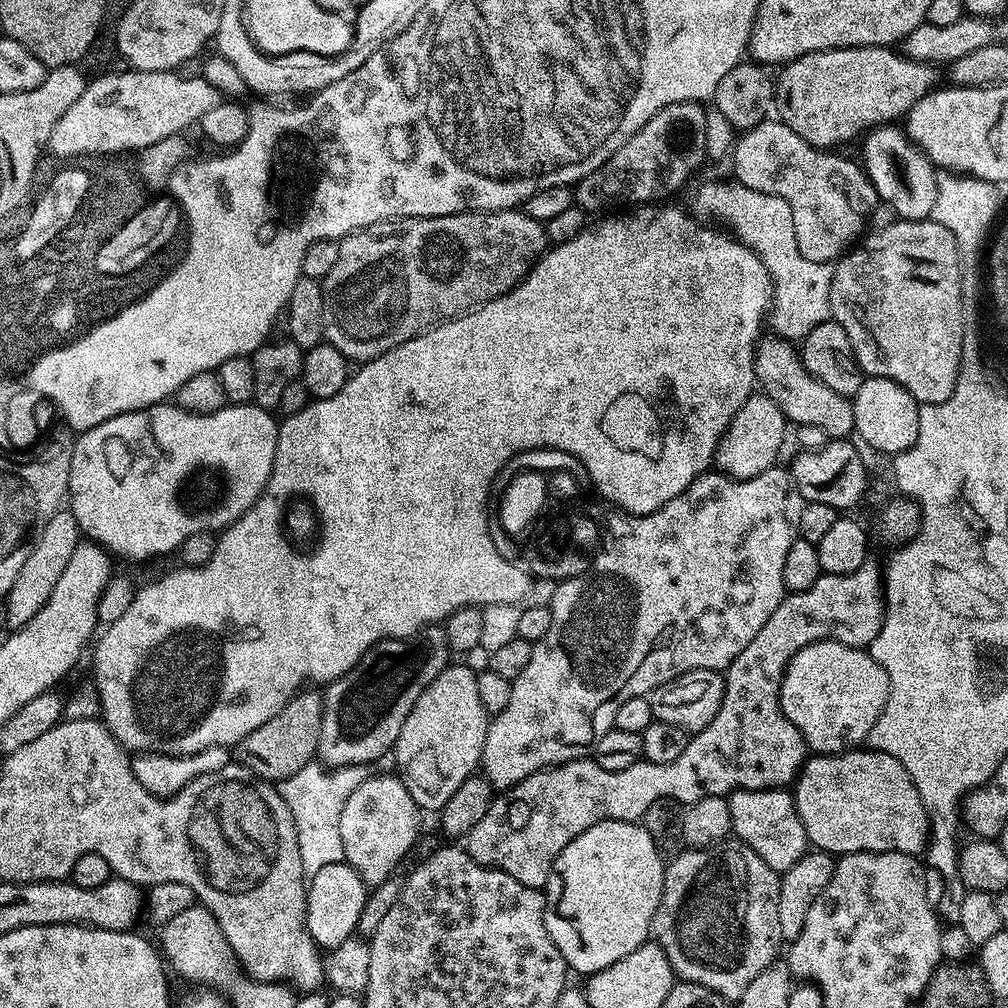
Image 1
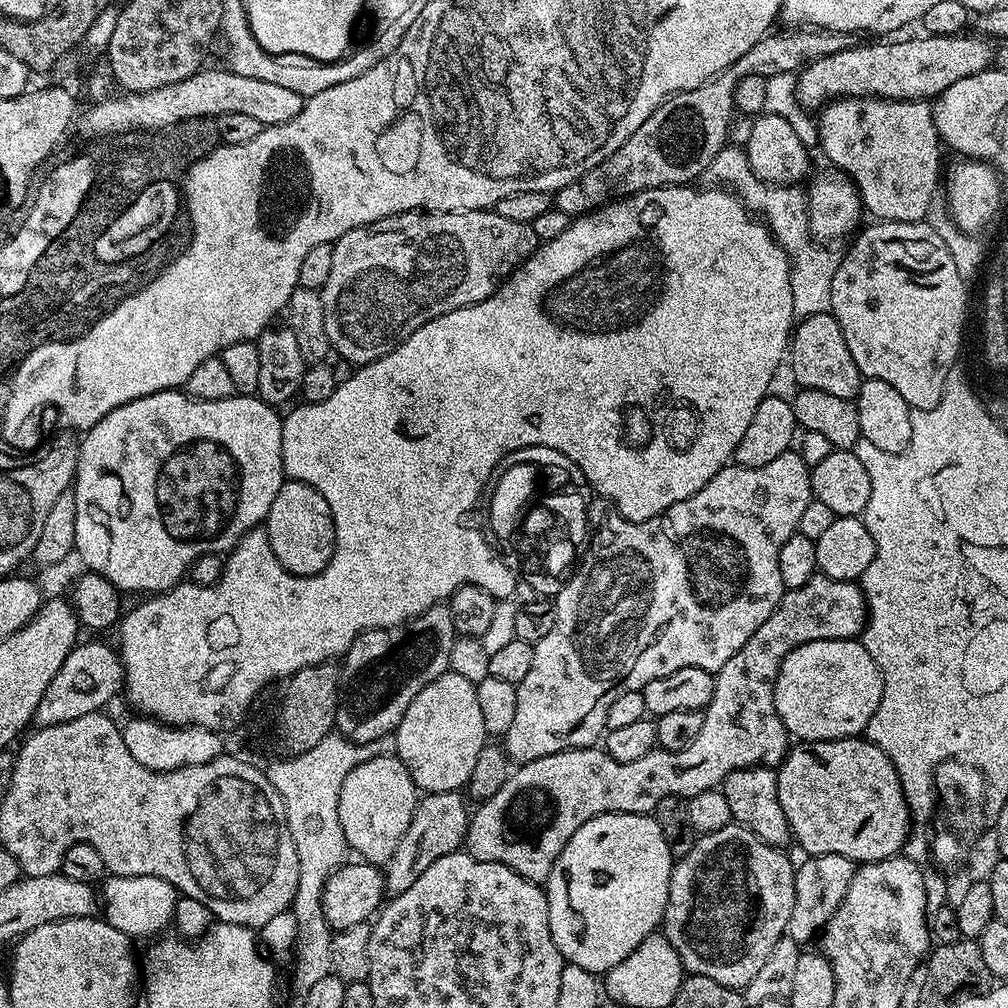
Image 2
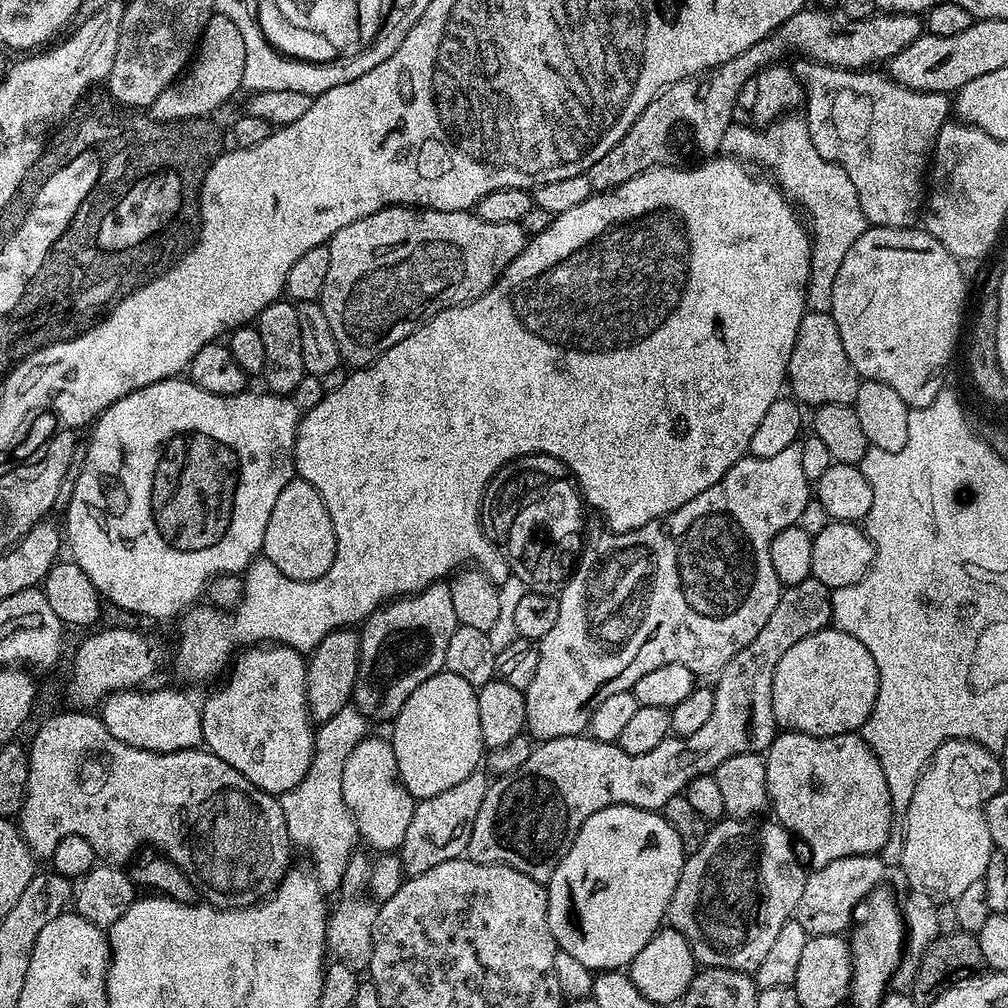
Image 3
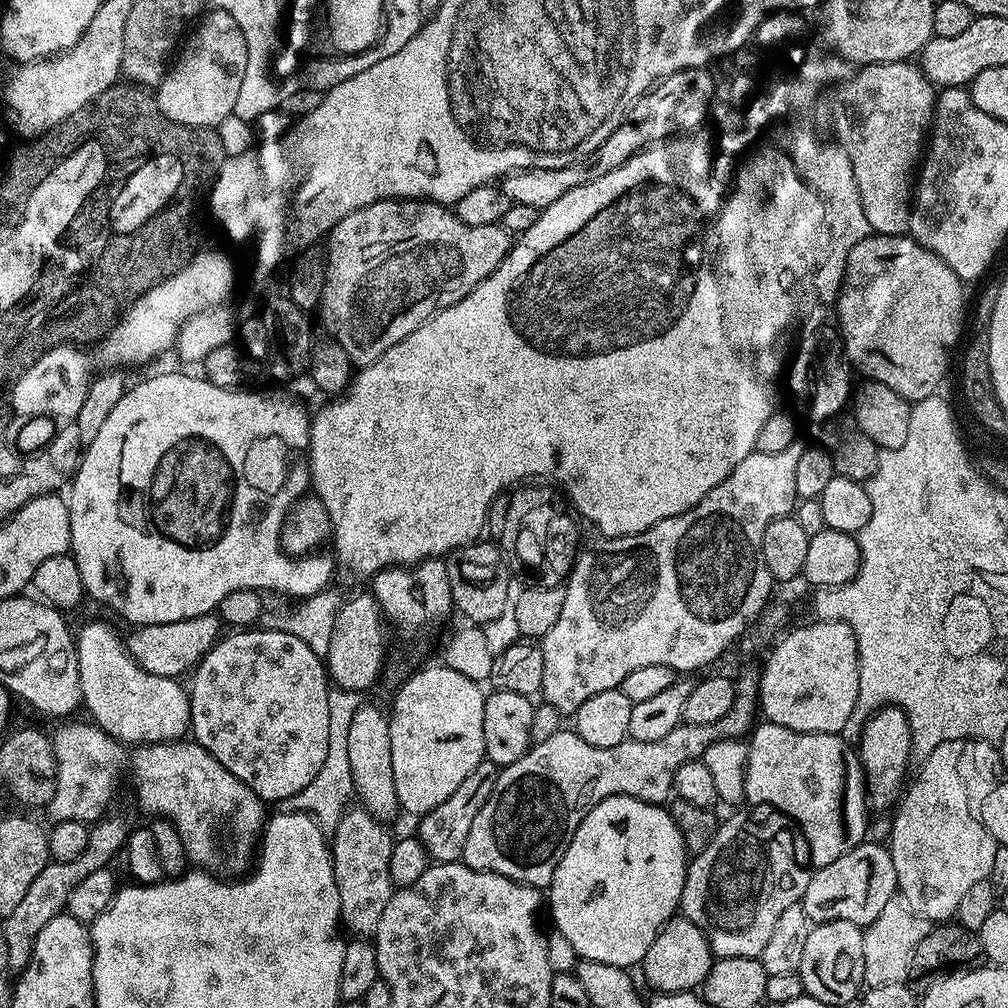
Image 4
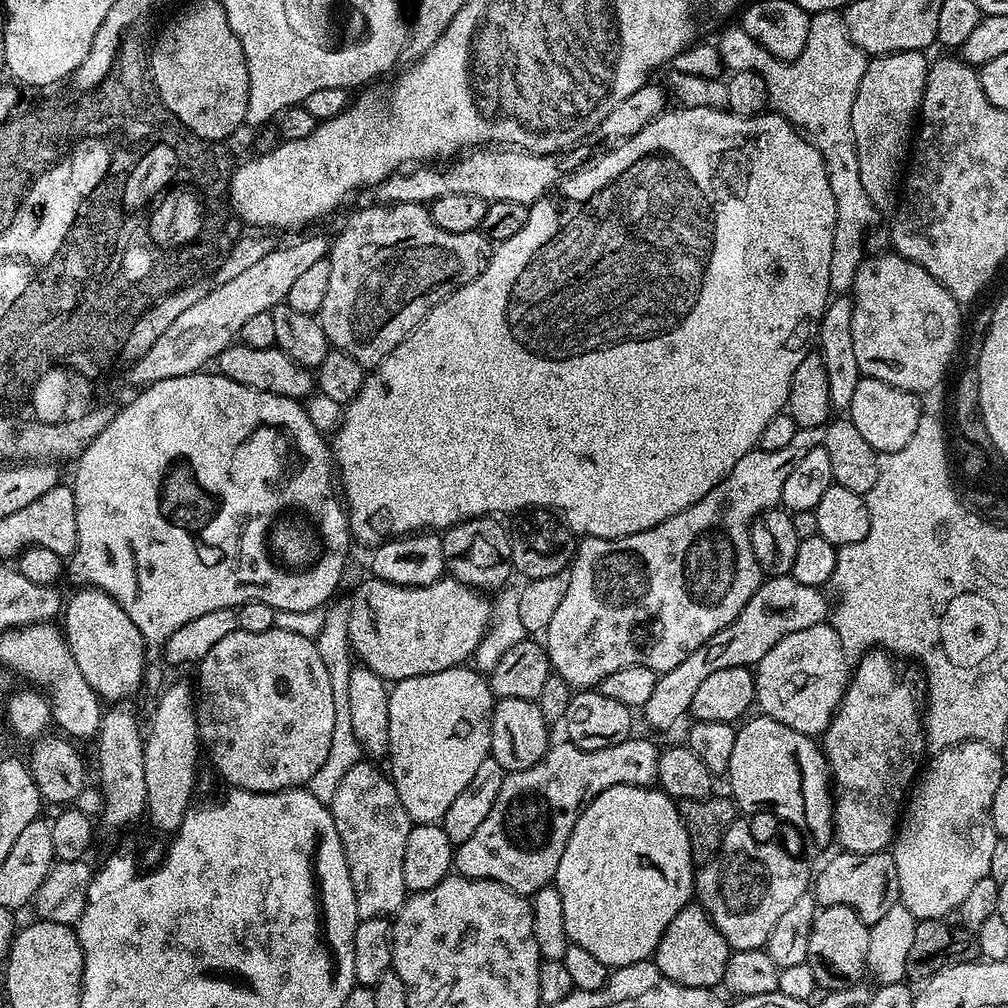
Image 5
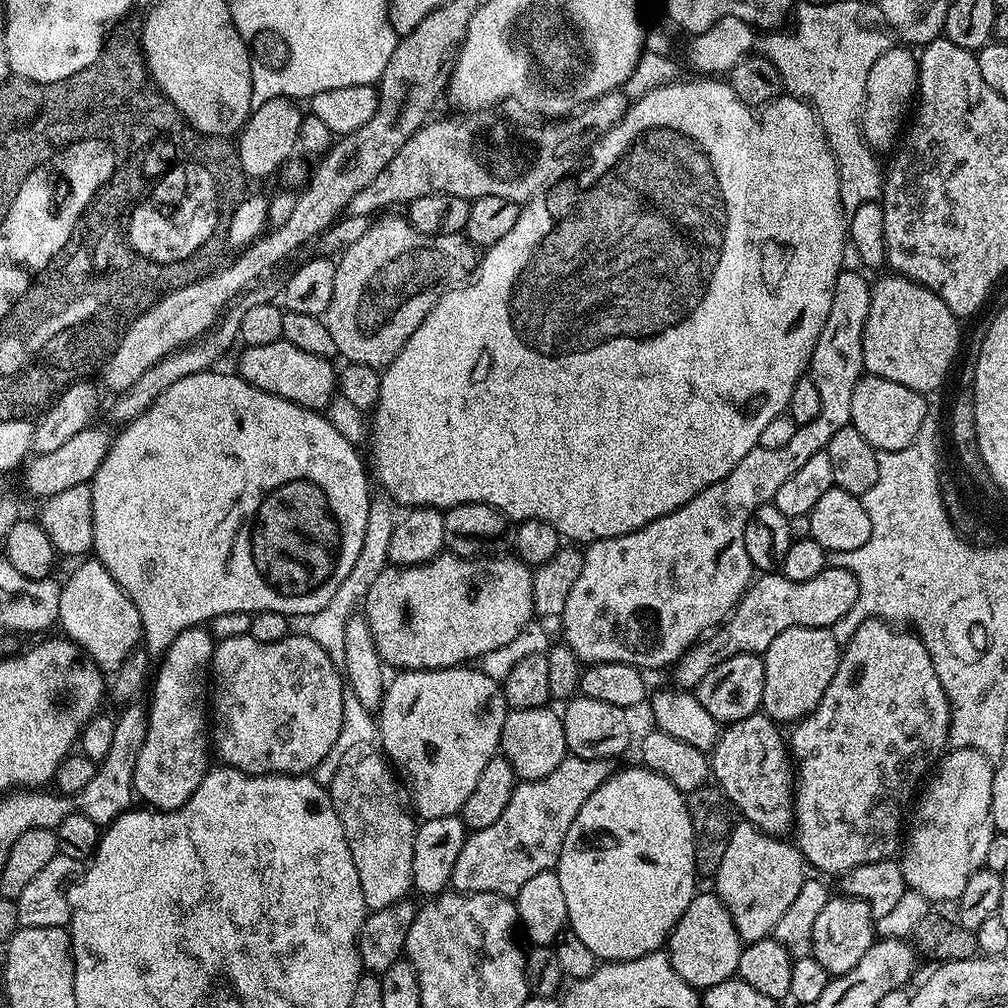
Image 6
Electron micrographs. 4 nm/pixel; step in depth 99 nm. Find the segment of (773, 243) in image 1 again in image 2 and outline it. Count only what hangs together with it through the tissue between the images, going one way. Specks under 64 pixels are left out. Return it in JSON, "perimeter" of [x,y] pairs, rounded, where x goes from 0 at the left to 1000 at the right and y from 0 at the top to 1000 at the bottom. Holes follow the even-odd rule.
{"perimeter":[[[719,145],[708,153],[708,161],[699,169],[696,179],[699,184],[713,185],[731,194],[743,210],[762,223],[766,236],[775,242],[778,251],[786,260],[786,291],[788,312],[791,315],[807,313],[822,309],[825,304],[825,281],[829,271],[830,255],[820,250],[806,237],[802,226],[802,195],[799,188],[785,183],[761,183],[751,180],[748,169],[737,146]]]}

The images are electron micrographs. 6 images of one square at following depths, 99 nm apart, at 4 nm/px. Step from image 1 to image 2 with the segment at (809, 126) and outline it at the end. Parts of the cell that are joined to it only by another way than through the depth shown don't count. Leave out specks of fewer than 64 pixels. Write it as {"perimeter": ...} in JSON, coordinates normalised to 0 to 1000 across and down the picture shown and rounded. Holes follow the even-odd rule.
{"perimeter":[[[912,34],[906,40],[889,40],[886,44],[853,44],[833,50],[831,54],[819,54],[807,63],[795,67],[790,79],[790,99],[795,108],[813,109],[822,101],[828,101],[839,95],[867,95],[870,99],[920,99],[935,93],[938,85],[946,85],[953,77],[962,77],[962,73],[977,71],[986,63],[986,44],[983,39],[971,34],[953,34],[951,36],[922,36]]]}

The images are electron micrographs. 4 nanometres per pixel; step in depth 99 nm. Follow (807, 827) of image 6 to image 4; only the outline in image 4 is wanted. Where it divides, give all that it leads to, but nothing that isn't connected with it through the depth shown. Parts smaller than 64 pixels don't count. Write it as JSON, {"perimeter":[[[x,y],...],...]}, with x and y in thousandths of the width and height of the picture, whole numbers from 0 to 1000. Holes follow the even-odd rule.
{"perimeter":[[[878,700],[860,711],[852,726],[851,751],[853,761],[857,763],[859,789],[866,803],[884,803],[894,789],[893,777],[896,776],[905,754],[905,729],[899,708],[894,702]]]}

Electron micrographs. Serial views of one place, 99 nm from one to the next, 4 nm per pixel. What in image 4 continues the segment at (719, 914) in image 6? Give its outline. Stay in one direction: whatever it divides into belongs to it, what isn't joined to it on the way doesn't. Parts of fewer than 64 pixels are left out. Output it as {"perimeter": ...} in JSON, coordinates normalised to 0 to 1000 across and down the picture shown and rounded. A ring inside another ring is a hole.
{"perimeter":[[[672,907],[660,915],[649,935],[645,935],[645,942],[641,942],[637,953],[639,972],[644,981],[653,984],[685,984],[697,977],[700,966],[704,966],[707,951],[696,923],[692,923],[692,919],[688,919],[688,915],[682,913],[678,907]]]}

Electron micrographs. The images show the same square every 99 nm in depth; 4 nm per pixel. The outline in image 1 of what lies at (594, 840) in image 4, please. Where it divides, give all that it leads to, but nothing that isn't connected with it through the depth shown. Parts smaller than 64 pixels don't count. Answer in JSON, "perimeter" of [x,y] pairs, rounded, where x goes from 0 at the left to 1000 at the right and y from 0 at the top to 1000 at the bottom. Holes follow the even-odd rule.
{"perimeter":[[[598,813],[597,815],[593,815],[589,819],[585,819],[585,823],[573,827],[560,840],[558,847],[554,847],[554,851],[550,855],[548,866],[544,872],[540,914],[542,915],[542,923],[550,935],[550,938],[554,938],[558,950],[563,955],[563,959],[568,965],[579,964],[578,966],[586,966],[597,962],[601,958],[613,954],[613,950],[621,950],[621,946],[629,946],[629,942],[633,942],[633,938],[641,936],[647,923],[647,912],[653,903],[653,895],[657,891],[660,860],[660,850],[657,848],[654,839],[649,835],[649,831],[645,831],[645,827],[639,821],[638,816],[625,813]]]}

